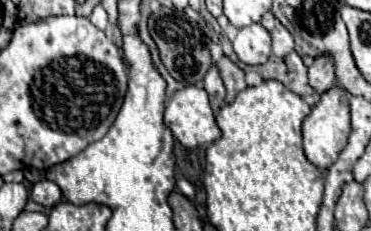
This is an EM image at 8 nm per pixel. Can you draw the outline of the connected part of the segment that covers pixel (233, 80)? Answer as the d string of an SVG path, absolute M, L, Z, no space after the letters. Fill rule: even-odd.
M223 56L219 62L215 62L223 82L225 82L225 88L227 88L227 98L225 102L231 104L235 100L235 96L247 88L245 84L245 78L243 78L243 70L239 66L235 66L227 56Z

